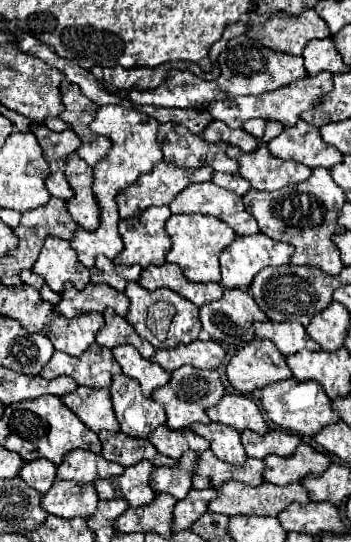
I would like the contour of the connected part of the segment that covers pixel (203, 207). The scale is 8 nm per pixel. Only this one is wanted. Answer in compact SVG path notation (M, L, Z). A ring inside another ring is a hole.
M213 182L193 184L185 188L171 204L173 214L211 214L227 222L239 236L257 234L257 220L245 210L241 196L231 190L225 190Z

